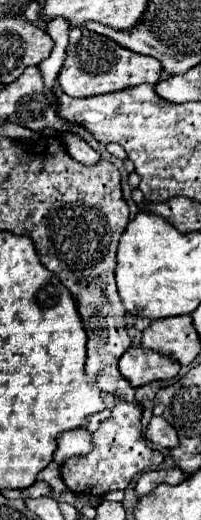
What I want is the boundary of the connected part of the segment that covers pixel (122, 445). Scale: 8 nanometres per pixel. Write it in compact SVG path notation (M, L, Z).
M114 398L116 406L112 408L112 416L100 424L100 428L92 434L92 450L84 456L74 456L64 462L62 478L68 490L76 494L88 496L104 496L112 490L126 490L130 480L142 474L148 466L162 464L162 452L150 448L142 436L142 406L126 400Z

